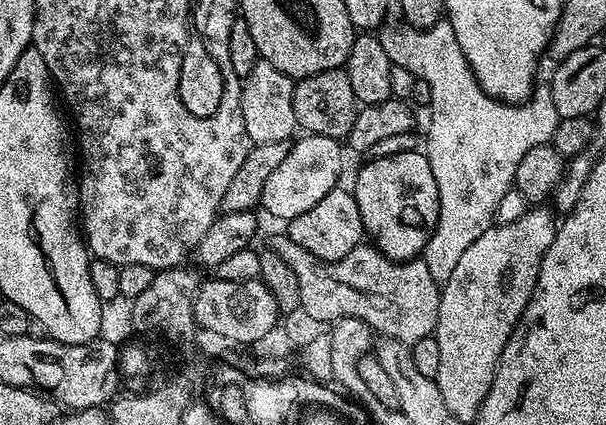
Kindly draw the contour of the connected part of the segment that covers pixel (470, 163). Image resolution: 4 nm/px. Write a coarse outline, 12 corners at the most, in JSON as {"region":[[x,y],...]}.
{"region":[[549,86],[456,141],[424,141],[439,285],[494,223],[520,157],[553,140]]}

